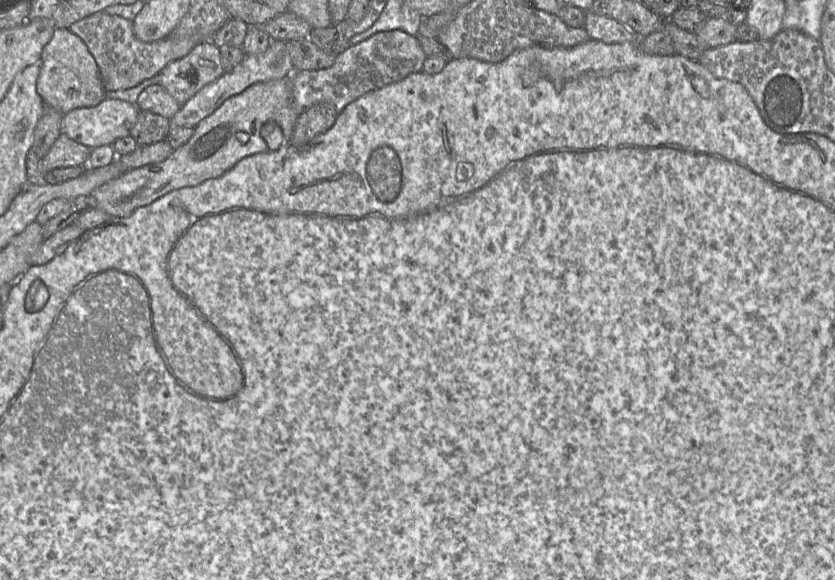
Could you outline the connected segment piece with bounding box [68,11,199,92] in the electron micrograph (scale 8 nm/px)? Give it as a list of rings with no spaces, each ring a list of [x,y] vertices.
[[[103,11],[96,12],[68,28],[78,36],[93,56],[107,92],[125,90],[137,86],[149,79],[169,63],[183,58],[198,45],[198,41],[190,39],[165,38],[151,43],[139,40],[133,32],[132,21]]]

